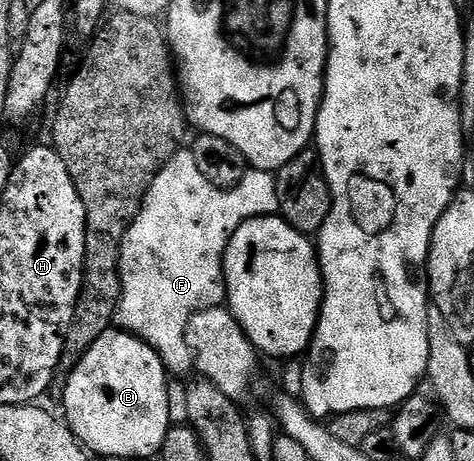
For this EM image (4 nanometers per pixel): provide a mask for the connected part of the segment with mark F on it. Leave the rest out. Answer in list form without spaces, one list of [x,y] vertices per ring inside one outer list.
[[[189,151],[174,153],[157,173],[157,178],[149,184],[141,210],[121,240],[117,267],[121,276],[121,302],[117,304],[115,321],[125,332],[134,333],[149,344],[161,356],[170,374],[194,372],[193,357],[185,346],[185,331],[191,315],[195,315],[198,309],[220,306],[226,300],[225,248],[234,228],[243,219],[266,216],[274,205],[275,181],[272,176],[247,175],[240,185],[220,189],[203,179],[203,171],[195,167],[195,159]]]

